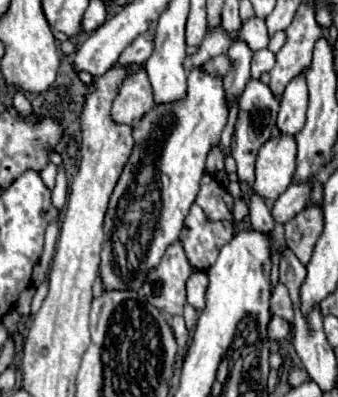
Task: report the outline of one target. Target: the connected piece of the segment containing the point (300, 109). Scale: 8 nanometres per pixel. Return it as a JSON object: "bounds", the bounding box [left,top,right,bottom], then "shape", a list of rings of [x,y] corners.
{"bounds":[278,74,308,134],"shape":[[[304,74],[292,78],[280,98],[280,112],[278,112],[278,128],[284,134],[298,134],[306,122],[306,108],[308,108],[308,88],[304,82]]]}

